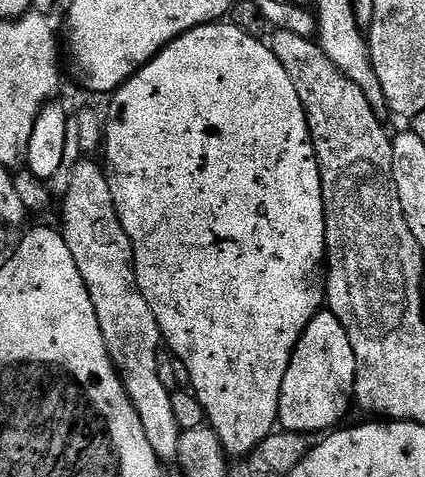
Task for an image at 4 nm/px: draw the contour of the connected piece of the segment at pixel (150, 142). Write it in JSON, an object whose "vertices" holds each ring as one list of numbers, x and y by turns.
{"vertices":[[228,22,205,23,178,37,115,91,111,96,112,104,108,107,108,124,105,122,102,127,102,155,108,158,106,174,116,216,132,246,136,287,140,295,146,297,146,305,150,305,158,321,167,350,169,347,188,370,188,379,196,390,196,399,212,426,209,427,211,434,216,436,229,456,247,457,267,435,273,434,280,417,280,390,286,369,302,333,316,312,321,310,322,279,316,274,319,271,321,274,326,259,326,225,320,166,310,142,306,113,298,97,298,89,294,89,290,73,286,73,282,61,267,42,259,43,254,36,247,35,242,28]]}

